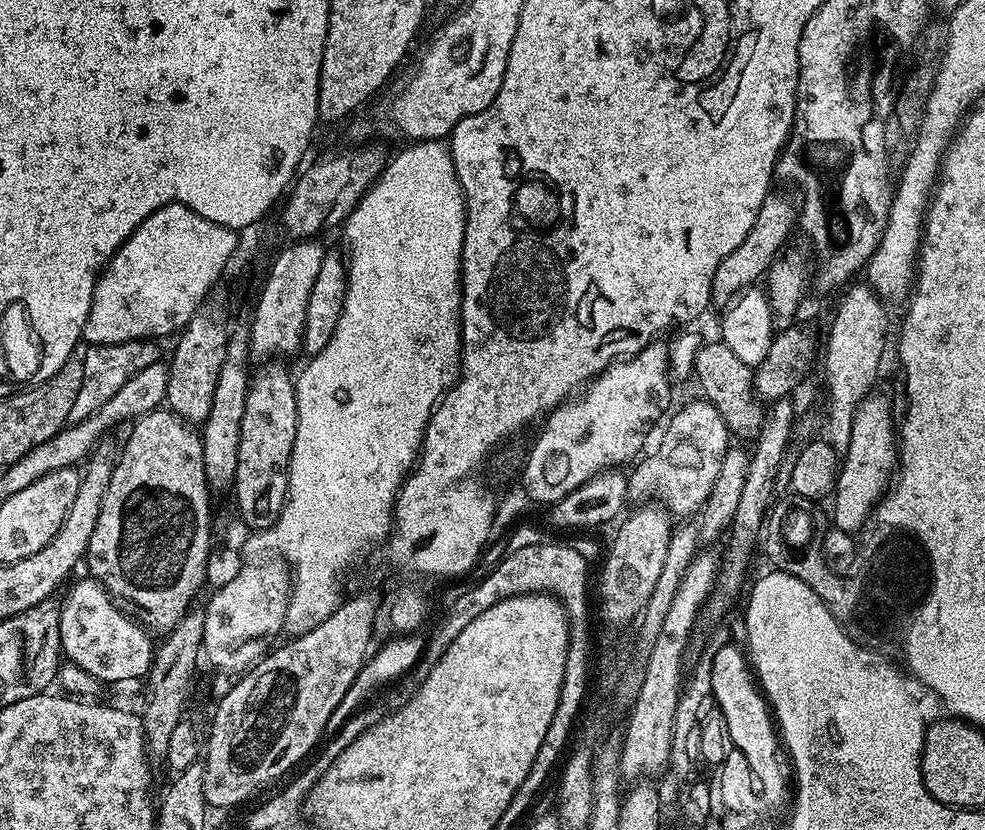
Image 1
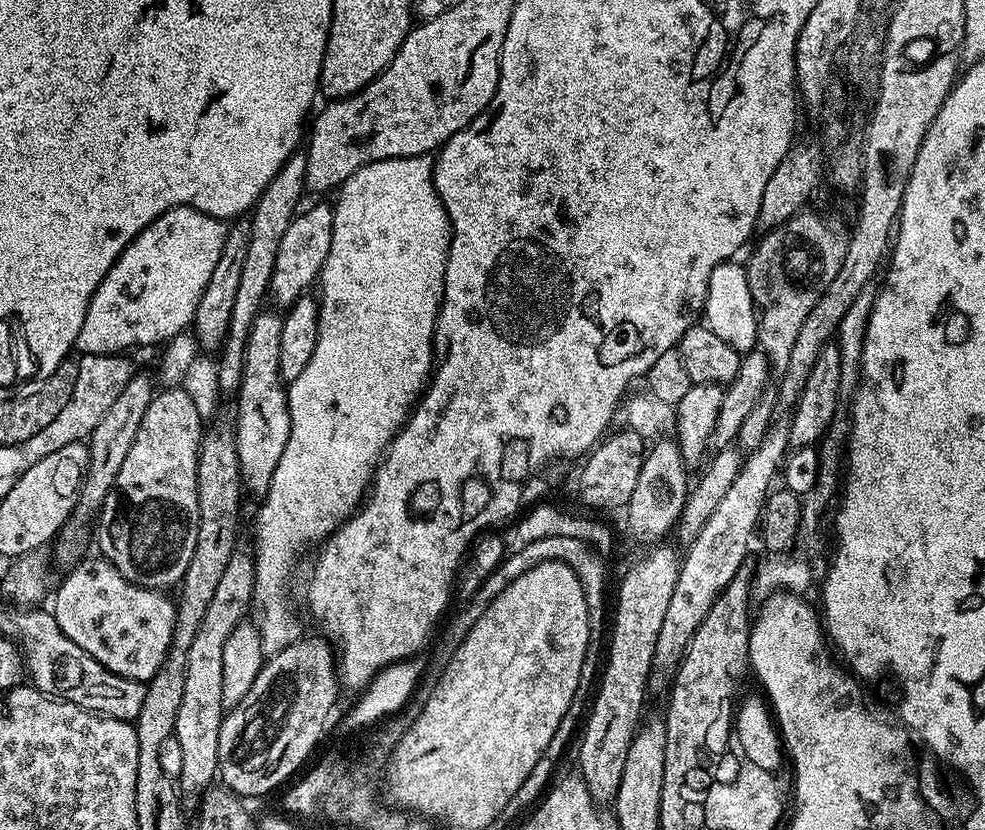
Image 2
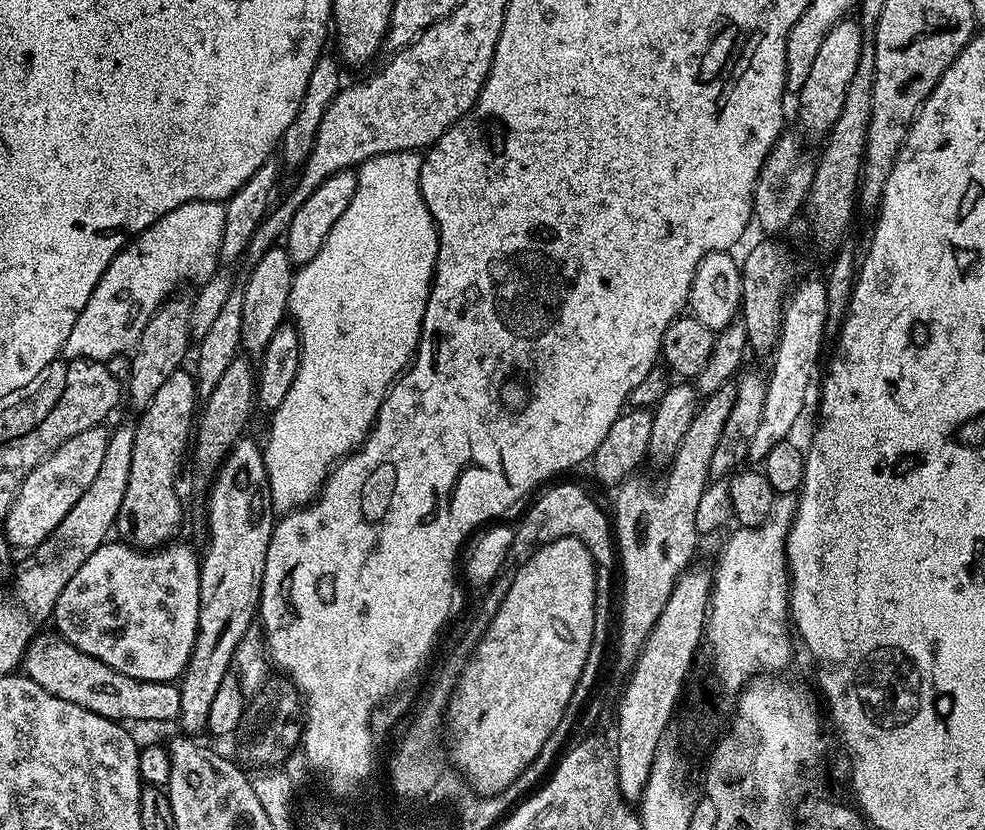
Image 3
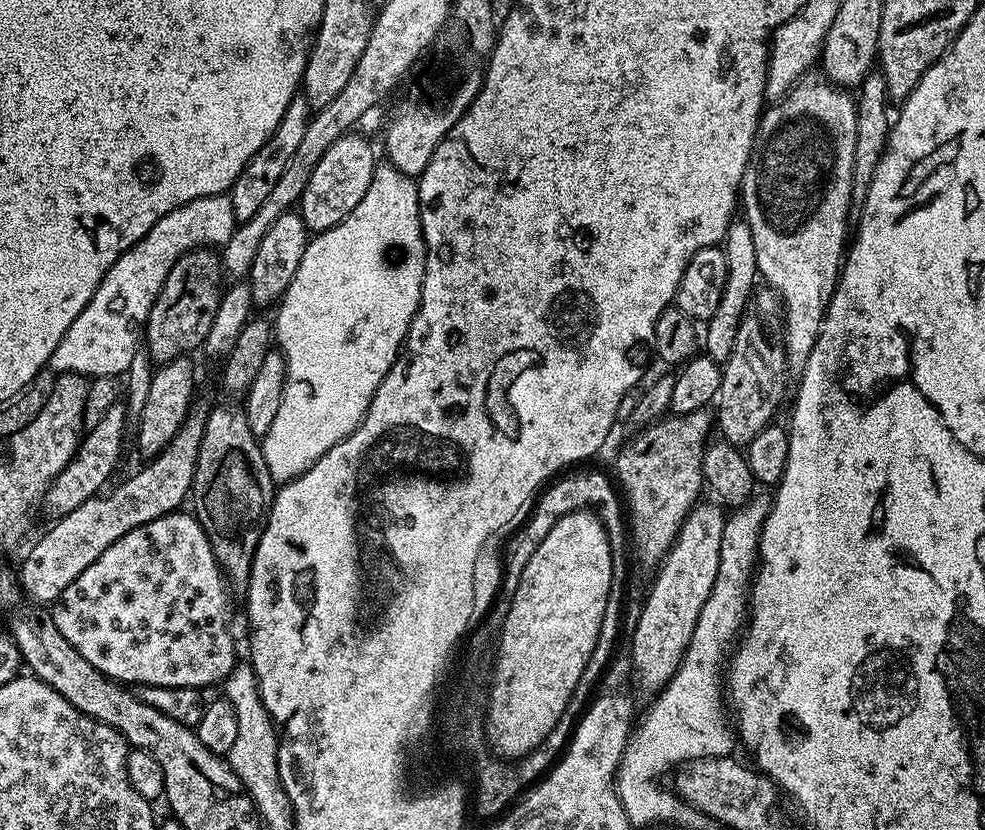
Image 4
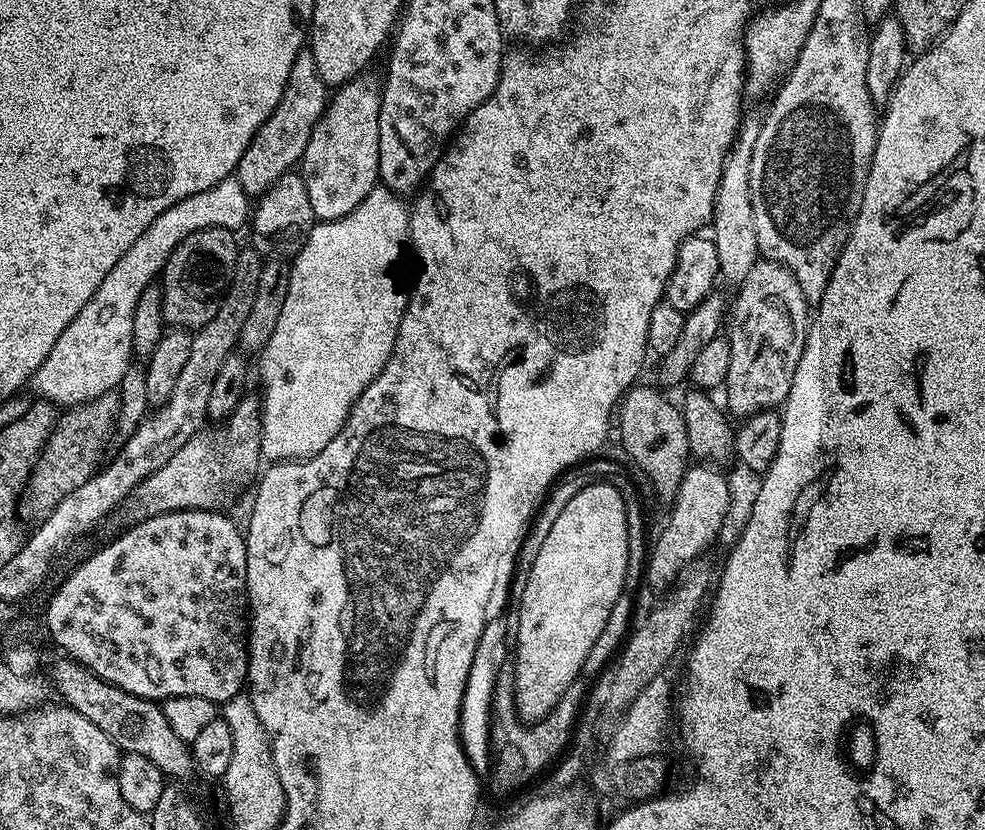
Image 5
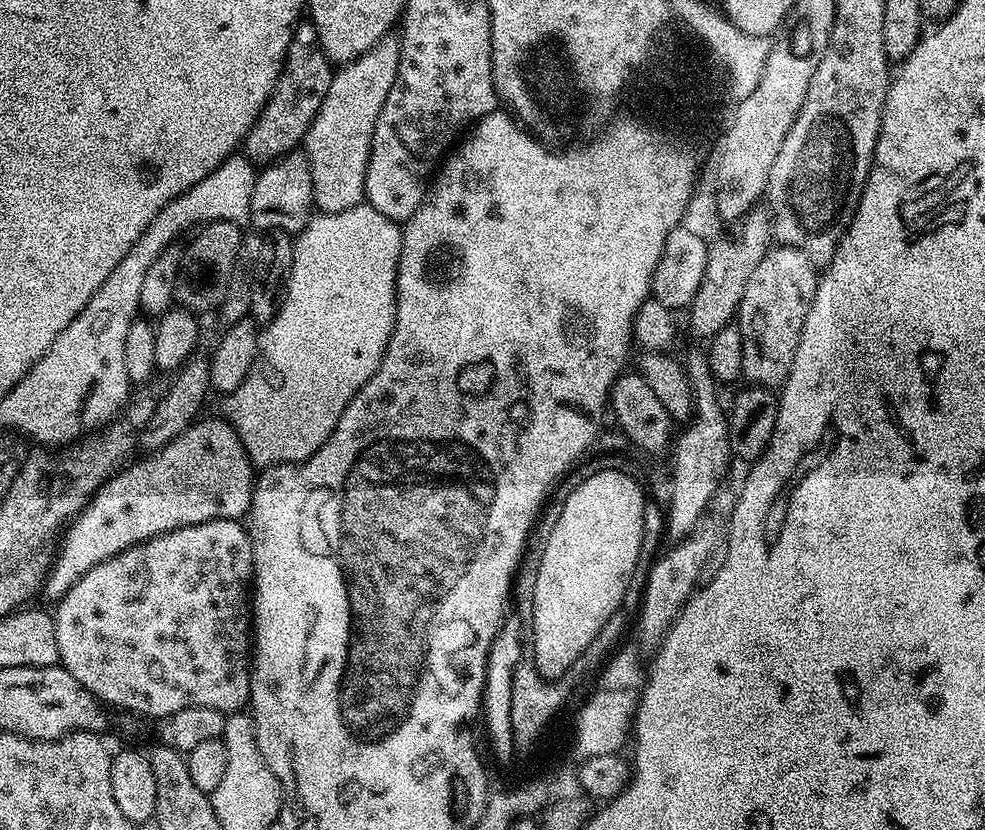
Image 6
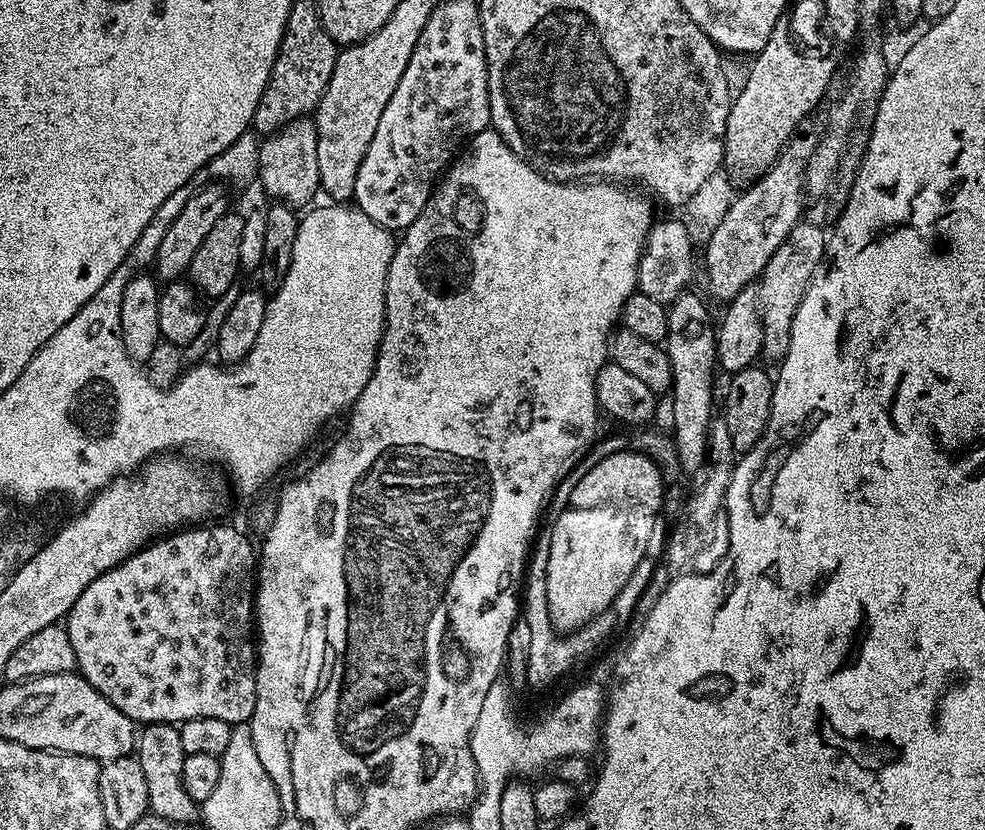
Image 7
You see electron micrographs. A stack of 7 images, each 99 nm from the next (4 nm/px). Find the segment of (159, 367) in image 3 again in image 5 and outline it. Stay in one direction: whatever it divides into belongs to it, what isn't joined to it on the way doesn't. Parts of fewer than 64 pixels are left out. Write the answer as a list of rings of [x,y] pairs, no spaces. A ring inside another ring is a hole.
[[[230,228],[194,230],[170,254],[162,273],[162,314],[165,325],[195,330],[206,326],[222,302],[224,292],[230,286],[234,266],[238,262],[241,245],[236,244],[237,233]]]

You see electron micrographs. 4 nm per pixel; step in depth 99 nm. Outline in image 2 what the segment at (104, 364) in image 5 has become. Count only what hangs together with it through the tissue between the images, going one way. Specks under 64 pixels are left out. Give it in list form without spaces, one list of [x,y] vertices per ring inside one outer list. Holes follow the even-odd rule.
[[[171,208],[169,212],[163,212],[158,219],[150,226],[146,226],[142,231],[132,239],[124,248],[123,254],[114,262],[114,266],[102,278],[102,282],[96,287],[96,293],[90,298],[86,318],[82,318],[82,330],[78,330],[75,351],[86,356],[110,356],[113,354],[124,354],[129,350],[127,348],[136,348],[139,344],[158,344],[163,345],[175,335],[185,331],[191,325],[196,317],[198,302],[202,302],[202,290],[206,290],[206,282],[210,282],[210,274],[214,274],[214,266],[222,255],[222,246],[226,242],[228,228],[225,221],[214,218],[210,214],[200,212],[197,208]]]

